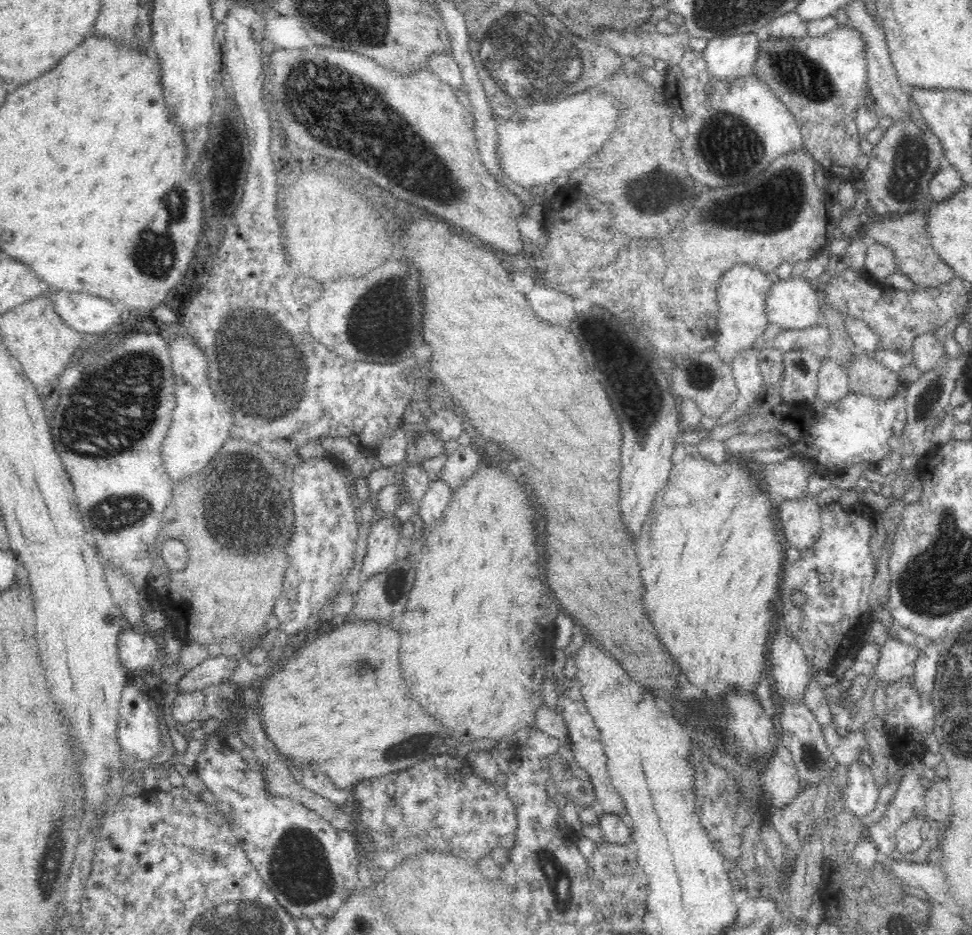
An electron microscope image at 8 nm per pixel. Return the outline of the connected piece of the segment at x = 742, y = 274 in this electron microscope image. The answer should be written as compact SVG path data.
M749 264L730 267L722 276L717 292L718 314L715 323L718 327L718 336L715 338L714 348L720 354L720 358L727 363L732 364L740 351L752 349L756 339L766 343L764 331L770 322L765 313L765 298L774 281L773 278L769 280L762 270Z

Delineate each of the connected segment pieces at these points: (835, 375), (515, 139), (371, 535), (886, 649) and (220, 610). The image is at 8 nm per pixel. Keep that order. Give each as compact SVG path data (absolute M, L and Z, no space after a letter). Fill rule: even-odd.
M831 359L824 362L817 374L817 396L824 402L837 403L844 396L850 394L849 376L846 367L838 365Z
M606 92L576 94L560 102L520 108L516 116L498 120L498 154L506 176L524 186L548 184L580 168L614 132L620 106Z
M395 515L373 521L367 529L367 552L362 560L362 579L385 572L398 561L396 548L403 522Z
M888 636L881 646L873 676L877 677L878 684L883 683L885 687L902 677L912 676L918 655L916 647L902 643L896 636Z
M230 438L227 440L230 444L226 444L216 456L214 460L204 468L204 472L196 474L196 476L190 476L190 478L184 478L180 482L174 484L174 490L172 490L172 502L166 505L163 512L162 524L160 524L160 536L157 536L157 541L153 544L155 548L156 559L153 559L153 568L148 576L148 592L150 597L146 600L159 601L161 603L161 610L164 612L166 619L172 621L172 627L174 627L175 636L182 642L197 642L202 646L208 646L210 643L221 643L226 638L234 638L237 642L242 644L243 648L250 648L253 645L257 645L260 642L261 637L266 632L270 615L273 614L276 600L283 594L283 579L285 578L284 572L286 572L289 564L289 558L286 556L286 546L294 534L294 510L292 508L292 498L290 496L284 496L282 498L282 488L284 488L284 465L275 457L272 458L270 454L266 454L265 449L262 450L258 444L253 442L244 442L241 438ZM168 539L180 540L186 545L187 553L189 555L188 566L184 570L178 572L170 572L168 567L160 556L163 542ZM250 542L256 546L256 554L254 558L250 558Z

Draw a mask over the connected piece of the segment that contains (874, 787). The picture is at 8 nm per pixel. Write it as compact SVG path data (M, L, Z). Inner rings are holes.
M859 760L852 762L844 779L843 807L854 815L868 818L870 812L875 809L880 792L871 767Z

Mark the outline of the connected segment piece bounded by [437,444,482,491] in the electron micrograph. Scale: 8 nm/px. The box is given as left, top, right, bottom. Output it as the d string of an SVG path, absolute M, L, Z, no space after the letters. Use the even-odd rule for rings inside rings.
M471 445L459 447L449 453L445 467L437 474L454 491L458 486L462 486L482 464L480 450Z

